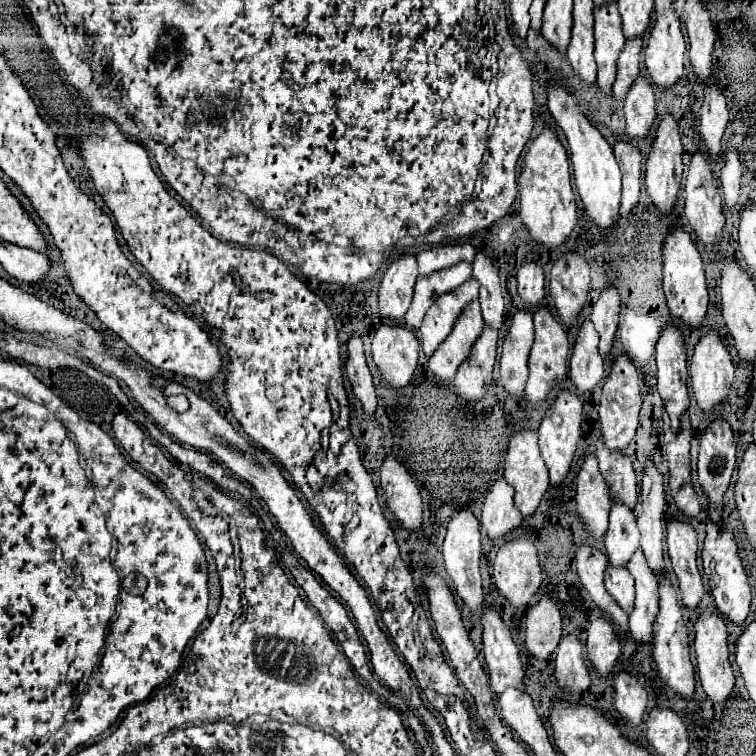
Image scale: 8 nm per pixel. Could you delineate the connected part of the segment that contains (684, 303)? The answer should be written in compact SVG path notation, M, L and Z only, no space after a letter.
M675 228L663 244L663 290L671 316L687 324L691 330L701 328L709 306L709 292L707 292L701 256L691 236L683 228Z

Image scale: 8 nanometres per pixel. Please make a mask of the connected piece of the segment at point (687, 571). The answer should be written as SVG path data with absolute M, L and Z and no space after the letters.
M677 520L667 522L667 546L673 572L679 580L679 592L685 608L697 610L703 598L703 582L697 570L697 534Z

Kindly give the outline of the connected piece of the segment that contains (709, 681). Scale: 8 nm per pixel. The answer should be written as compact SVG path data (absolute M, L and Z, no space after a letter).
M703 612L697 618L695 624L695 650L697 650L697 664L699 664L699 682L707 694L707 698L711 700L711 704L715 708L725 706L725 702L731 698L733 688L735 688L735 674L733 668L729 664L729 650L727 650L727 628L721 616L711 614L711 612Z

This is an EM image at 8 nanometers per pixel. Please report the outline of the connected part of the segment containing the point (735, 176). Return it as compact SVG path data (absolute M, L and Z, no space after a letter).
M723 154L719 180L721 180L721 186L723 186L727 208L735 208L737 202L739 202L739 178L741 178L739 154Z

